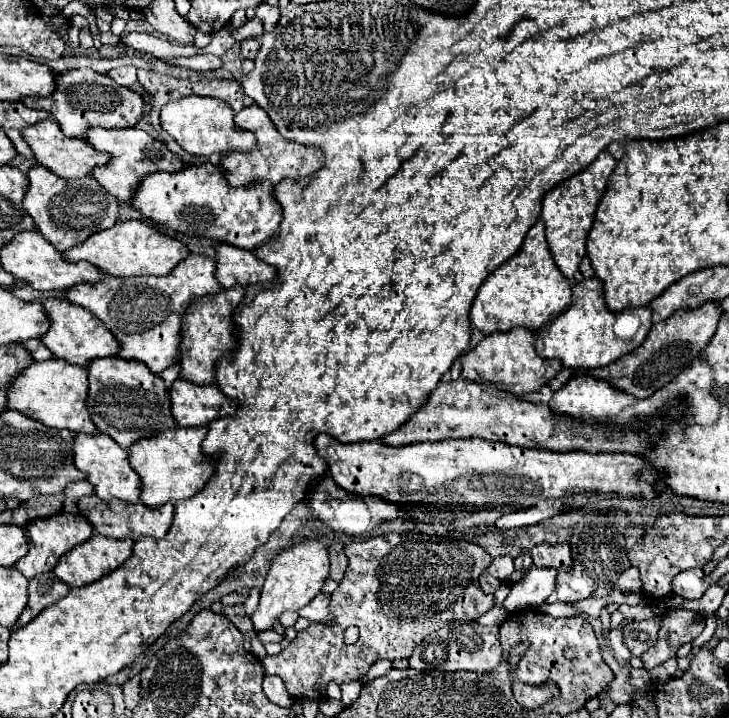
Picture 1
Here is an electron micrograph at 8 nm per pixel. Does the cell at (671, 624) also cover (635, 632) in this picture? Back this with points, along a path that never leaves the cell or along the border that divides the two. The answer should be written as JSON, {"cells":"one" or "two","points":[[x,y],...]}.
{"cells":"two","points":[[641,658],[641,656],[646,651],[648,651],[648,649],[651,649],[658,640],[658,633],[660,632],[661,627],[661,616]]}

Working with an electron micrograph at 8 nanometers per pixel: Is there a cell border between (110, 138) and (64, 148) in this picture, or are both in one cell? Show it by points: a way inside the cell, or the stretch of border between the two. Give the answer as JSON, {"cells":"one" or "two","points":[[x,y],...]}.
{"cells":"two","points":[[83,138],[94,149],[96,149],[96,151],[101,151],[109,155],[109,161],[105,165],[97,166],[91,175]]}

